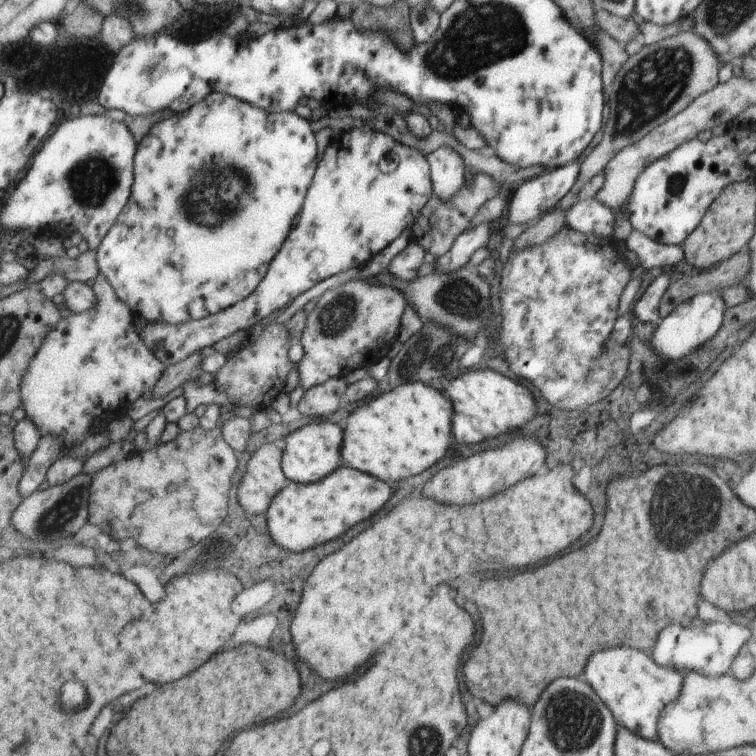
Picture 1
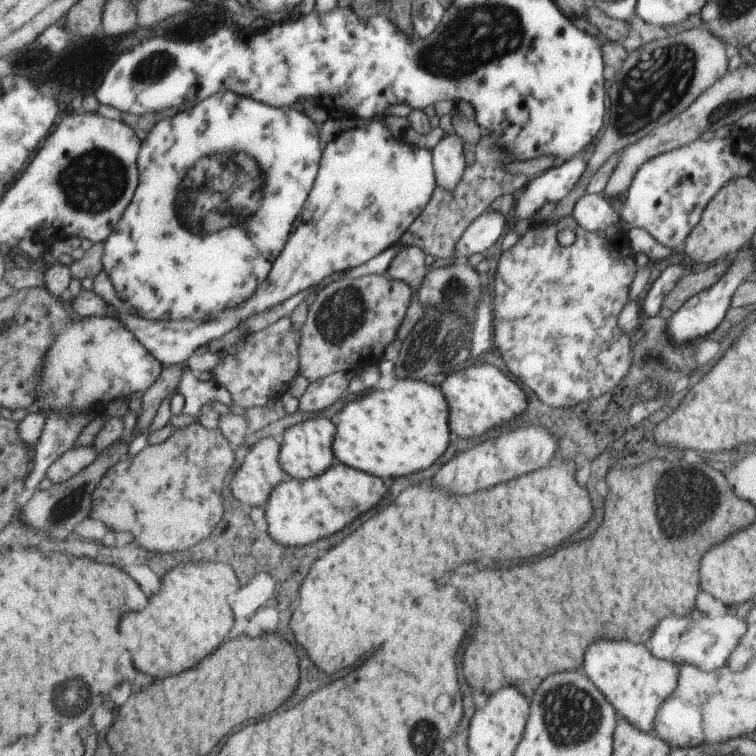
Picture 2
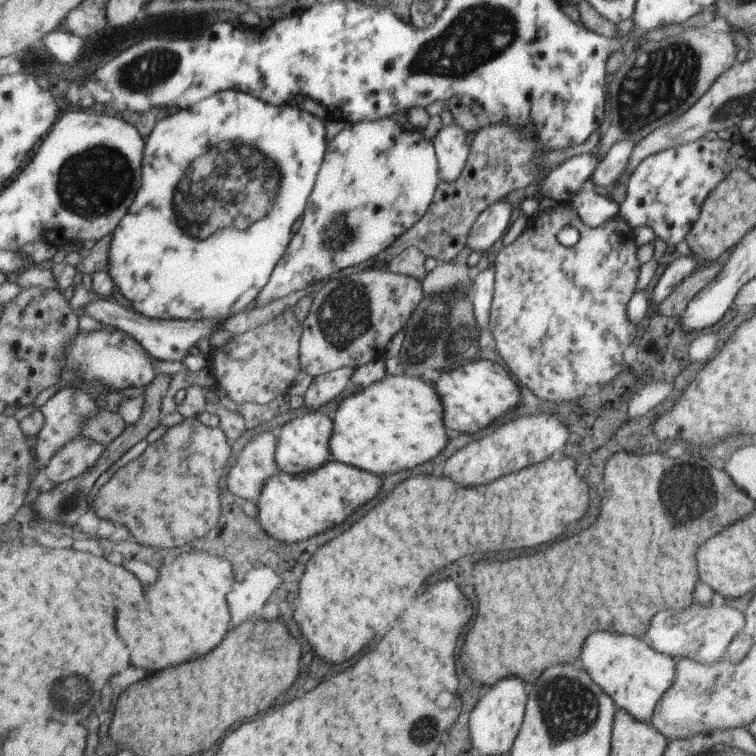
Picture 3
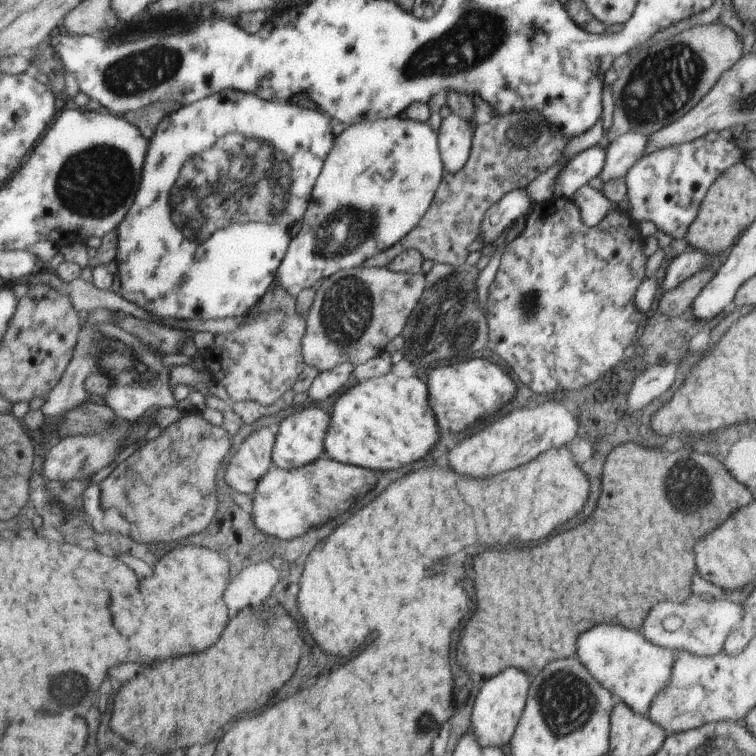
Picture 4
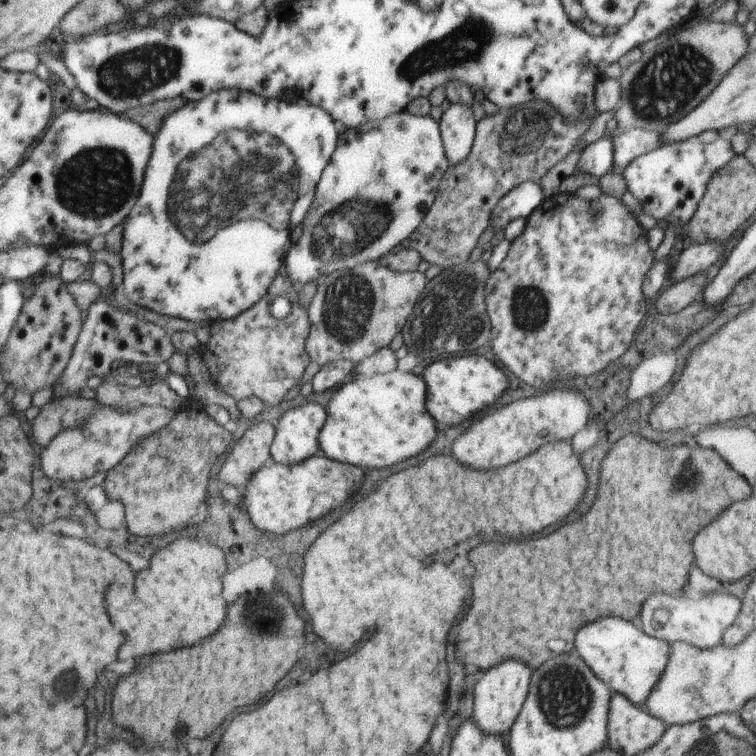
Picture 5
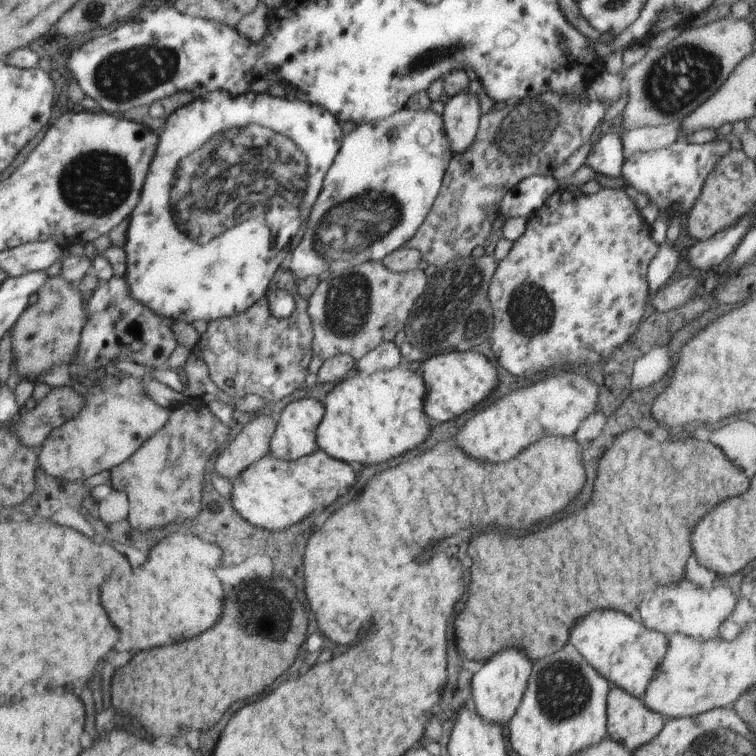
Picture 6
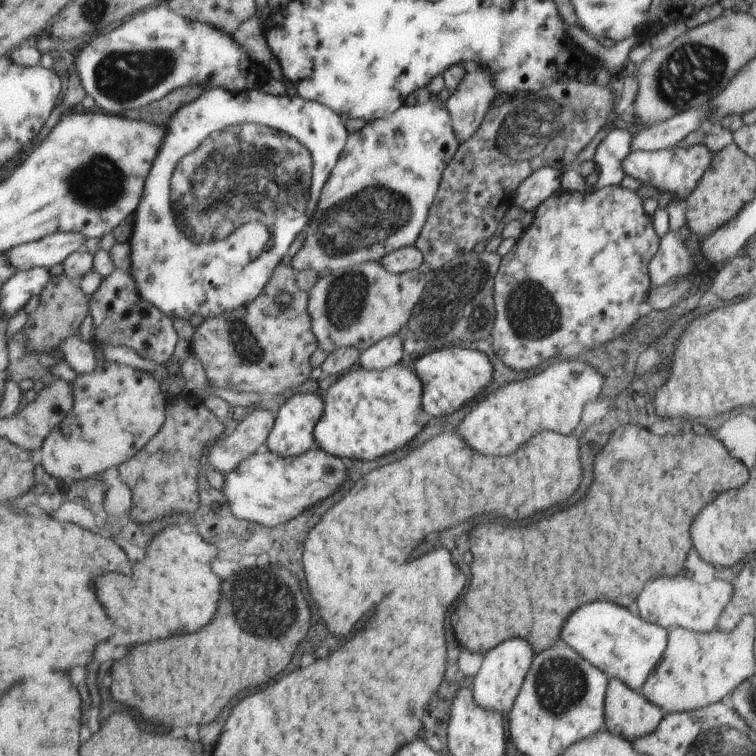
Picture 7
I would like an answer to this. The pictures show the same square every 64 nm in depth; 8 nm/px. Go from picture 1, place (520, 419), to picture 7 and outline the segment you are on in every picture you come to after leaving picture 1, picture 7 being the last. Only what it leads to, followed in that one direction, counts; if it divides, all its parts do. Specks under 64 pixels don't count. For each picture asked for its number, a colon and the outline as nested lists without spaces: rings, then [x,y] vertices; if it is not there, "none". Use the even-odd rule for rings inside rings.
2: [[[473,364],[455,374],[447,374],[441,382],[441,388],[443,396],[447,396],[447,404],[451,406],[449,428],[459,438],[475,438],[491,428],[503,426],[511,422],[515,416],[519,416],[527,406],[523,390],[489,364]]]
3: [[[485,360],[465,362],[463,366],[451,372],[443,372],[441,378],[435,382],[435,388],[443,402],[447,428],[451,428],[453,432],[461,432],[465,436],[485,428],[489,422],[503,416],[519,402],[519,390],[515,382],[509,378],[509,374],[499,364]]]
4: [[[485,358],[457,360],[447,366],[435,368],[429,372],[427,380],[429,380],[431,408],[435,410],[439,424],[445,430],[453,430],[453,432],[473,428],[477,424],[477,420],[483,420],[487,416],[491,416],[493,412],[497,412],[515,394],[515,384],[511,382],[509,374],[499,370],[493,362],[489,362]]]
5: [[[473,354],[449,356],[447,360],[433,362],[423,370],[423,380],[427,380],[429,392],[427,408],[441,426],[455,426],[471,414],[495,404],[505,388],[505,376],[491,362]]]
6: [[[451,350],[447,354],[433,356],[421,364],[419,374],[423,376],[423,380],[429,388],[425,412],[427,412],[427,416],[431,416],[439,422],[455,420],[463,412],[477,406],[483,398],[487,398],[491,394],[491,390],[495,390],[495,386],[497,386],[495,368],[487,362],[487,358],[483,358],[477,352],[469,352],[469,350],[463,350],[463,352]]]
7: [[[441,346],[439,350],[415,360],[415,374],[423,380],[423,412],[441,418],[459,412],[467,400],[475,398],[491,380],[491,364],[477,350],[467,350],[463,346]]]

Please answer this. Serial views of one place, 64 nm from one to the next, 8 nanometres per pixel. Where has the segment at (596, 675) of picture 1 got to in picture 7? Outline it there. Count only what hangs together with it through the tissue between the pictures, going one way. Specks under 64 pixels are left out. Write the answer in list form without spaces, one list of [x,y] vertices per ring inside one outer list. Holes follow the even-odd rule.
[[[591,602],[571,614],[567,628],[563,628],[561,642],[579,652],[583,660],[603,670],[609,680],[619,680],[633,692],[641,694],[641,688],[667,650],[667,630],[645,622],[643,618],[635,618],[633,612],[627,612],[625,608],[607,602]]]

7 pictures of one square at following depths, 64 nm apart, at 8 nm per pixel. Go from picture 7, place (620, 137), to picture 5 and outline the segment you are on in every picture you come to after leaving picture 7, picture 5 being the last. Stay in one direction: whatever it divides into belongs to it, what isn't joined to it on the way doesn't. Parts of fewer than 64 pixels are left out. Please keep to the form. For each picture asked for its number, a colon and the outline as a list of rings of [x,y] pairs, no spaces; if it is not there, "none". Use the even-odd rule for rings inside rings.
5: [[[603,136],[601,140],[583,146],[583,152],[575,166],[577,174],[589,174],[601,178],[603,174],[609,174],[613,170],[613,140],[611,136]]]
6: [[[605,134],[605,136],[597,136],[597,140],[593,142],[585,158],[585,164],[593,168],[595,174],[603,174],[611,178],[621,176],[621,168],[625,160],[623,160],[619,136],[621,134]]]

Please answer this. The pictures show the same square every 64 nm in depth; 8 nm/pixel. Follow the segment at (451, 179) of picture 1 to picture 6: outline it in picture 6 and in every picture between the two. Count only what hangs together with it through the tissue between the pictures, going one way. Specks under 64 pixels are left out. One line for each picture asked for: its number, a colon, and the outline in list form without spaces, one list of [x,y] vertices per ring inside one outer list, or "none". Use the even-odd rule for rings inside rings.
2: [[[447,134],[433,150],[433,168],[435,168],[435,184],[439,190],[453,192],[457,184],[463,178],[463,168],[465,168],[465,158],[463,158],[463,148],[461,140],[455,134]]]
3: [[[451,124],[447,128],[441,128],[431,142],[435,146],[441,182],[453,184],[461,176],[463,166],[467,166],[463,164],[469,160],[467,154],[471,154],[471,150],[467,150],[471,146],[467,146],[463,130],[457,124]]]
4: [[[457,114],[447,116],[441,126],[439,126],[439,154],[443,160],[443,170],[449,174],[457,174],[461,172],[465,166],[467,156],[471,156],[471,148],[469,142],[471,140],[471,128],[469,122]]]
5: [[[459,104],[459,106],[449,106],[449,110],[441,116],[439,120],[441,126],[441,138],[443,138],[443,148],[447,162],[453,166],[459,166],[469,154],[473,130],[475,130],[475,120],[471,116],[471,106]]]
6: [[[469,88],[467,94],[453,96],[445,104],[441,116],[445,122],[445,132],[451,144],[451,152],[455,156],[463,156],[467,152],[467,146],[473,142],[473,136],[477,136],[475,134],[477,120],[481,120],[475,92]]]

